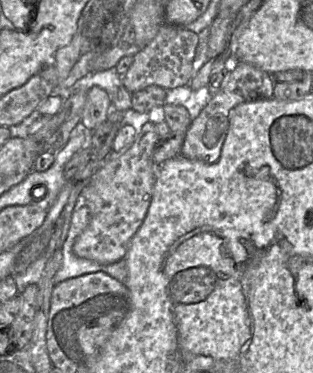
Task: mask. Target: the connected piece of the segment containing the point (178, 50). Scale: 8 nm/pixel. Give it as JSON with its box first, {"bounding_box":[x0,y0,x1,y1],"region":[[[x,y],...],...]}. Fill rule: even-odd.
{"bounding_box":[122,23,199,93],"region":[[[165,23],[144,49],[133,56],[133,63],[122,76],[125,88],[134,93],[156,85],[165,90],[189,86],[194,76],[194,57],[199,43],[198,35],[183,26]]]}

